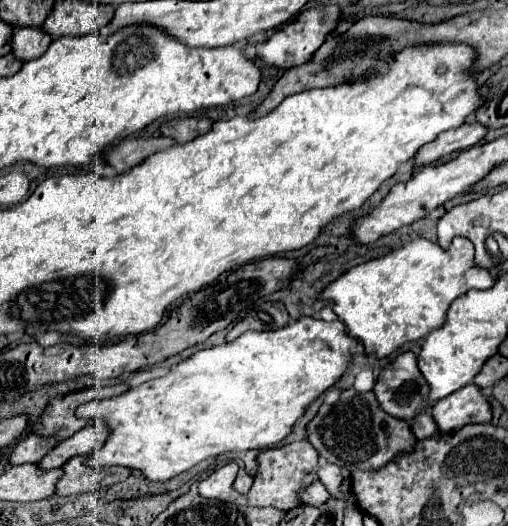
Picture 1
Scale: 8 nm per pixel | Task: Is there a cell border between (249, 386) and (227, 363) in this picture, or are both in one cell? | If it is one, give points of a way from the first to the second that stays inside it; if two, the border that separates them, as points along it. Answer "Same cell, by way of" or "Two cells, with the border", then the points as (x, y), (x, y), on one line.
Same cell, by way of (226, 371)

